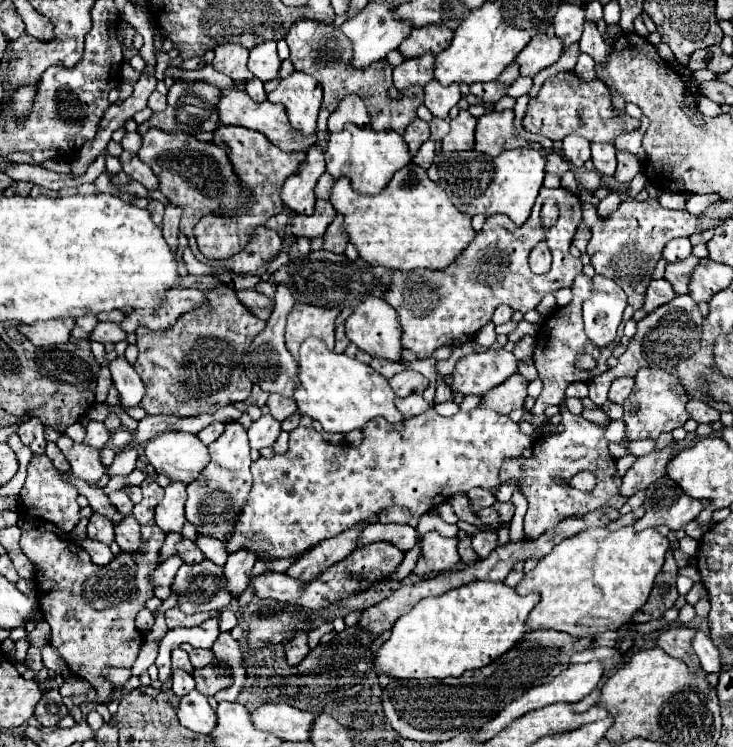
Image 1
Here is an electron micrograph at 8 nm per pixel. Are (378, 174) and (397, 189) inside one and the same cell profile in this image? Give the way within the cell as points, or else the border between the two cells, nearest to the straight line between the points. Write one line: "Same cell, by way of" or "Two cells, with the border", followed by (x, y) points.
Two cells, with the border (357, 192), (371, 195), (380, 194), (390, 183), (392, 176), (400, 168), (410, 164)

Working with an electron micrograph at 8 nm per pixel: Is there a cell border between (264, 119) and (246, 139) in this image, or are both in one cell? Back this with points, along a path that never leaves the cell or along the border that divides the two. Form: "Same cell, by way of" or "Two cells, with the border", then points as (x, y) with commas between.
Two cells, with the border (221, 125), (241, 126), (262, 133), (274, 146), (278, 146), (284, 152), (302, 151), (306, 153)

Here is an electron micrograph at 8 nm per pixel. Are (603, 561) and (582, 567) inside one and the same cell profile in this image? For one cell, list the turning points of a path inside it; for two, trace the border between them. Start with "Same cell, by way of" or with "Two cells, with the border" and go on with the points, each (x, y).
Same cell, by way of (593, 562)

